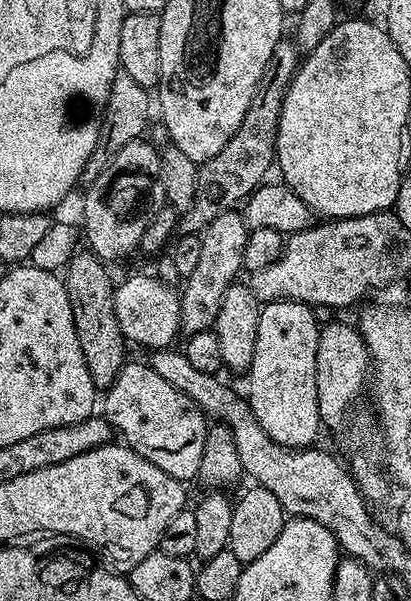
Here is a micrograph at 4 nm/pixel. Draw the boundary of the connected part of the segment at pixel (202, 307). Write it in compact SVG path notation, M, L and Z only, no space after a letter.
M232 210L213 218L209 226L201 233L201 255L193 274L185 277L184 288L181 288L179 305L181 306L181 322L179 327L184 337L198 332L210 332L217 322L217 310L221 310L221 298L225 298L225 290L240 279L239 272L244 271L245 242L248 226L243 220L243 213Z

